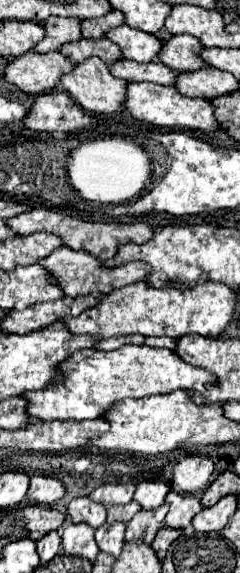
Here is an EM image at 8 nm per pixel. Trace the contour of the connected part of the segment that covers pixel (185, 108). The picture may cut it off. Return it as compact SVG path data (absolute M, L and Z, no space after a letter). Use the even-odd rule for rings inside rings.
M132 82L126 88L126 100L124 100L126 110L142 122L148 122L152 126L180 126L180 128L202 128L202 130L218 130L216 118L214 118L214 108L210 100L204 98L188 98L176 92L174 86L158 86L152 82Z

